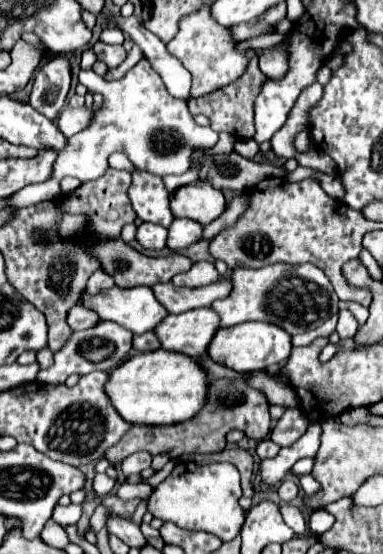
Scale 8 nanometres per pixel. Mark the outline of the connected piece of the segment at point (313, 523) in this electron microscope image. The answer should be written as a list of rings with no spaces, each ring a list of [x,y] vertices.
[[[324,509],[322,511],[314,511],[310,515],[310,521],[308,521],[308,527],[312,529],[314,535],[322,535],[332,525],[334,525],[334,517],[332,517],[332,513],[328,513]]]

